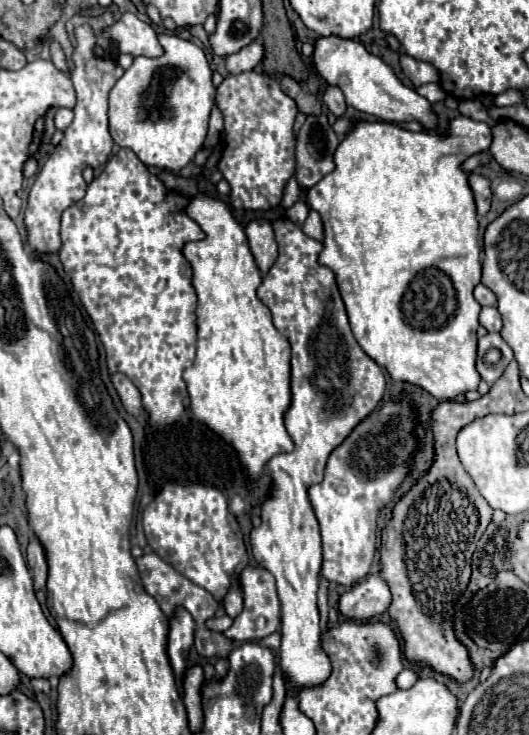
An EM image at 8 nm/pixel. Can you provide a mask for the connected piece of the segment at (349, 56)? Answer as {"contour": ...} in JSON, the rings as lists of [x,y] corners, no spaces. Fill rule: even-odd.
{"contour":[[[319,37],[313,43],[313,63],[317,73],[327,83],[341,87],[341,91],[345,93],[347,105],[389,123],[419,121],[425,129],[433,129],[437,125],[435,115],[431,113],[429,101],[421,97],[415,89],[407,87],[393,73],[393,69],[385,65],[379,57],[371,55],[361,41],[343,39],[343,37]]]}

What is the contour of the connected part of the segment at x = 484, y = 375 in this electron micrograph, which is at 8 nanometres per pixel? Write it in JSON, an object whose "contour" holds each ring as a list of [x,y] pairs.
{"contour":[[[487,333],[485,337],[479,339],[479,349],[477,349],[477,373],[481,379],[485,379],[489,385],[495,383],[509,361],[513,359],[511,347],[503,341],[499,333]]]}

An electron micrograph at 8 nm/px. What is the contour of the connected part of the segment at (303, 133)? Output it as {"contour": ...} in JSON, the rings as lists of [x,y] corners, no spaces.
{"contour":[[[327,115],[307,117],[297,137],[297,183],[305,189],[313,187],[333,171],[333,153],[339,145]]]}

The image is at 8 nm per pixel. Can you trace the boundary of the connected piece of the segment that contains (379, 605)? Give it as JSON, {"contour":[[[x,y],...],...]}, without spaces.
{"contour":[[[369,575],[353,589],[339,597],[339,613],[353,621],[371,621],[373,617],[385,613],[389,607],[391,593],[387,583],[379,575]]]}

